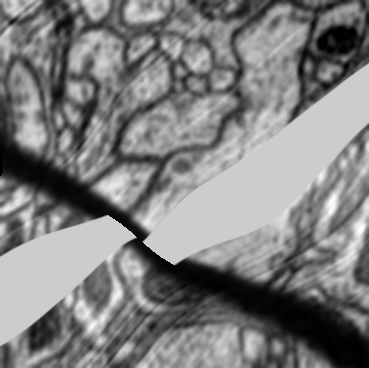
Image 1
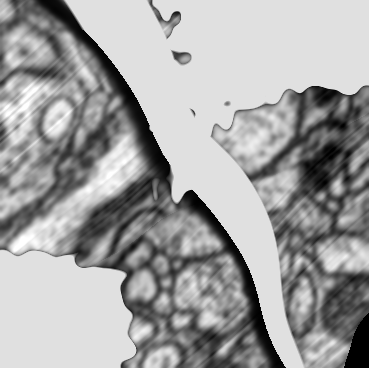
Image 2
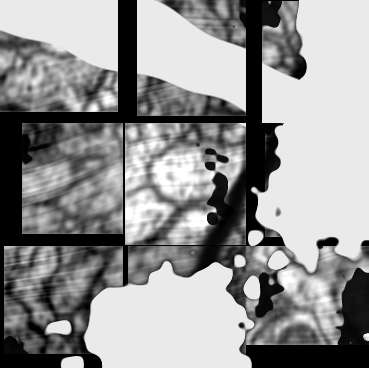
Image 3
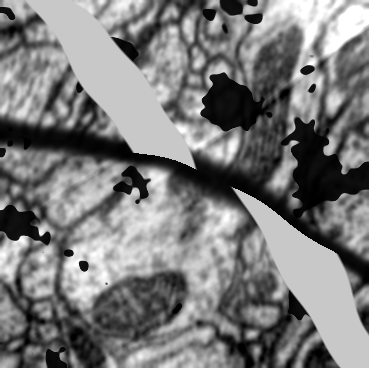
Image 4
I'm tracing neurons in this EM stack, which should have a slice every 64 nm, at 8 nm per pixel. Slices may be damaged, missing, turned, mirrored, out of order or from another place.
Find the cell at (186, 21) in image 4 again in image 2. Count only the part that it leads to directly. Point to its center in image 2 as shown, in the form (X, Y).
(180, 320)

